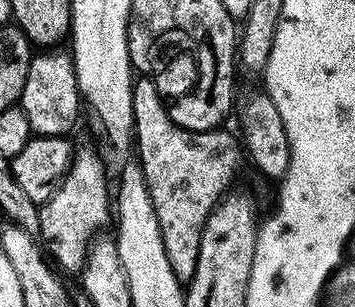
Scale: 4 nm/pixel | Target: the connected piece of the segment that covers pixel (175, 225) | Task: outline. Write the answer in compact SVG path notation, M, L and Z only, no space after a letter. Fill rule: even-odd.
M140 78L134 83L133 88L133 118L135 145L138 144L139 165L142 176L145 178L152 200L153 209L156 212L157 221L160 224L160 234L164 238L164 254L168 254L168 266L172 266L172 274L183 282L188 282L196 270L196 258L200 246L200 234L206 216L221 200L231 184L236 170L240 164L242 150L237 140L222 128L210 131L188 131L171 121L155 86L150 81Z

